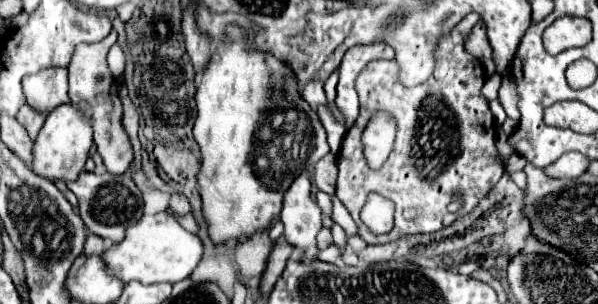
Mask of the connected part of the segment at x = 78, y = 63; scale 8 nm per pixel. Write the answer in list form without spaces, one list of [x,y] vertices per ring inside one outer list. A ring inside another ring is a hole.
[[[112,30],[102,42],[78,44],[68,64],[68,76],[70,76],[70,100],[84,100],[88,104],[94,142],[98,146],[98,154],[102,156],[106,170],[110,174],[124,174],[130,162],[134,160],[134,152],[128,134],[122,126],[122,104],[116,96],[116,84],[106,64],[106,54],[114,42],[116,42],[116,32]]]

